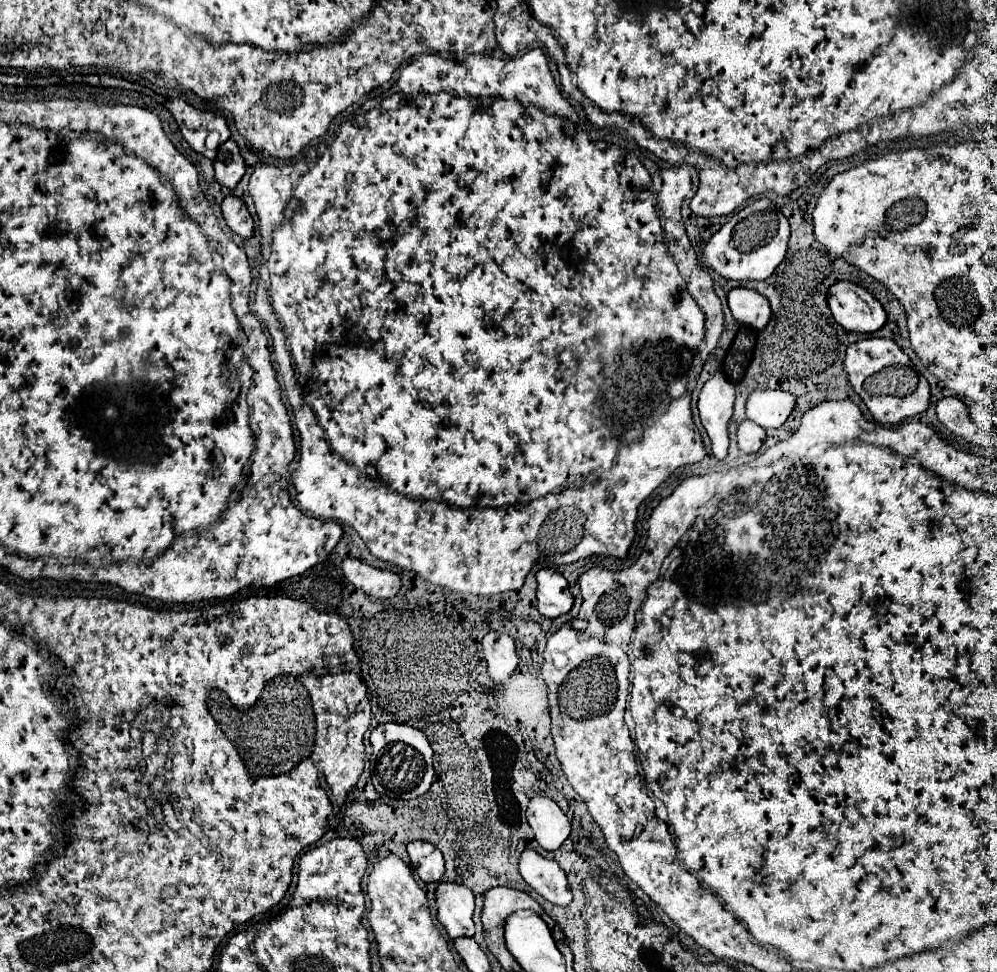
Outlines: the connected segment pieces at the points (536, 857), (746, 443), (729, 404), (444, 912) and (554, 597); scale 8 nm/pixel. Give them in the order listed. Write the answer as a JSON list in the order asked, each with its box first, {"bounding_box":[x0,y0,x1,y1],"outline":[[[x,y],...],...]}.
[{"bounding_box":[519,849,571,905],"outline":[[[527,849],[519,857],[519,873],[527,885],[531,885],[543,899],[553,905],[569,905],[571,889],[563,869],[551,861],[541,857],[537,851]]]},{"bounding_box":[737,421,765,453],"outline":[[[741,421],[737,429],[737,443],[743,453],[757,453],[765,441],[765,431],[751,421]]]},{"bounding_box":[697,373,735,459],"outline":[[[715,373],[699,393],[697,407],[701,425],[711,439],[711,451],[717,459],[727,457],[729,449],[727,423],[733,413],[733,399],[735,399],[735,385],[723,373]]]},{"bounding_box":[437,881,475,939],"outline":[[[441,881],[437,887],[437,909],[437,919],[443,923],[451,939],[473,937],[475,895],[465,883]]]},{"bounding_box":[537,569,573,619],"outline":[[[543,569],[537,573],[537,609],[547,619],[557,619],[567,615],[573,607],[573,597],[569,585],[561,573],[555,569]]]}]

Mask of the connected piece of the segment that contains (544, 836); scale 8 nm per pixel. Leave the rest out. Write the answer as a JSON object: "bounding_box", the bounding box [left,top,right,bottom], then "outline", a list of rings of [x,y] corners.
{"bounding_box":[527,797,571,851],"outline":[[[535,797],[529,801],[527,821],[535,833],[535,841],[545,851],[557,851],[571,831],[569,819],[549,797]]]}

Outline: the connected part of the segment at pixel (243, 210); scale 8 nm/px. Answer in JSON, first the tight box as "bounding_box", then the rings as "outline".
{"bounding_box":[221,195,253,239],"outline":[[[235,195],[225,197],[221,203],[221,213],[233,233],[237,233],[245,239],[253,237],[253,219],[251,219],[245,203],[239,197],[235,197]]]}

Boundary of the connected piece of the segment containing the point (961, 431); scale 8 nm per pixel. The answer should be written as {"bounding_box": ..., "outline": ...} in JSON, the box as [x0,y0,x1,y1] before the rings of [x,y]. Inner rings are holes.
{"bounding_box":[937,397,979,442],"outline":[[[943,397],[937,403],[937,417],[951,433],[955,433],[969,442],[972,442],[974,435],[977,437],[977,433],[979,433],[979,427],[969,417],[969,409],[957,397]]]}

